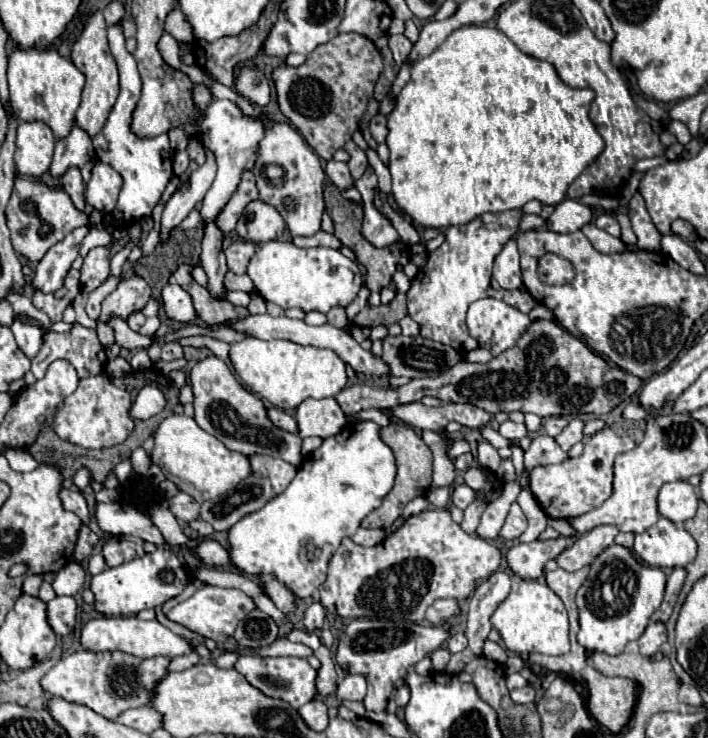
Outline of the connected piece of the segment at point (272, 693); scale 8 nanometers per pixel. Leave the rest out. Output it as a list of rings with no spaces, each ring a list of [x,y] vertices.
[[[241,654],[235,664],[235,670],[241,672],[247,678],[247,682],[265,696],[279,698],[291,704],[295,710],[299,710],[303,704],[311,702],[317,696],[317,672],[311,668],[311,664],[305,658],[289,658],[289,656],[263,658],[253,654]]]

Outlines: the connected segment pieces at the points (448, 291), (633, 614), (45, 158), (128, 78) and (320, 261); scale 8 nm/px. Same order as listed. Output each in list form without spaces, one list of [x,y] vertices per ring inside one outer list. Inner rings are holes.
[[[521,210],[483,214],[469,224],[449,226],[445,230],[445,242],[429,254],[427,264],[419,268],[407,292],[409,316],[419,324],[419,334],[423,338],[449,344],[461,354],[477,348],[477,342],[469,336],[465,314],[471,302],[489,296],[493,258],[501,252],[501,242],[505,244],[519,230],[521,216]]]
[[[611,544],[609,548],[605,548],[591,564],[589,576],[577,592],[577,608],[579,608],[579,624],[581,624],[577,642],[587,652],[605,652],[611,656],[621,654],[627,642],[637,640],[643,634],[643,630],[649,624],[651,614],[661,606],[663,594],[665,594],[665,582],[667,582],[667,576],[661,568],[641,564],[629,548],[625,548],[621,544]]]
[[[21,122],[17,128],[15,166],[23,176],[41,178],[53,160],[55,138],[45,122]]]
[[[115,24],[109,28],[109,48],[111,54],[117,60],[119,66],[119,76],[121,76],[121,92],[119,98],[109,114],[109,120],[105,128],[93,138],[93,148],[97,152],[97,158],[101,162],[107,162],[113,166],[121,178],[123,178],[123,188],[117,200],[117,206],[113,208],[113,226],[115,228],[129,228],[141,218],[149,218],[155,204],[159,202],[167,182],[173,176],[173,166],[171,166],[171,148],[169,148],[169,138],[167,134],[159,134],[153,138],[141,138],[131,132],[131,118],[133,110],[141,98],[141,78],[137,72],[135,58],[127,52],[125,48],[125,38],[121,28]]]
[[[271,240],[257,246],[255,256],[247,268],[257,292],[281,308],[301,308],[305,312],[317,310],[327,314],[333,306],[349,306],[361,290],[361,270],[355,260],[343,256],[333,248],[297,248],[293,242]]]

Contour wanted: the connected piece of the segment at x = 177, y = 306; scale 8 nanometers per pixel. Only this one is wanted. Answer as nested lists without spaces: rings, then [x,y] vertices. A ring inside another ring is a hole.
[[[167,284],[163,288],[161,302],[163,302],[167,316],[177,322],[191,322],[197,316],[193,302],[191,302],[191,296],[177,284]]]

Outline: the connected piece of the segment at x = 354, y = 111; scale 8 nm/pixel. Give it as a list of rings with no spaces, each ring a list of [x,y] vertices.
[[[337,34],[333,40],[319,44],[305,60],[303,66],[291,68],[283,66],[273,70],[273,82],[277,90],[277,102],[281,112],[289,118],[289,122],[301,132],[307,144],[325,160],[331,160],[333,154],[351,140],[353,132],[359,130],[359,118],[367,110],[367,100],[373,96],[375,82],[383,70],[381,54],[371,40],[361,34]]]

